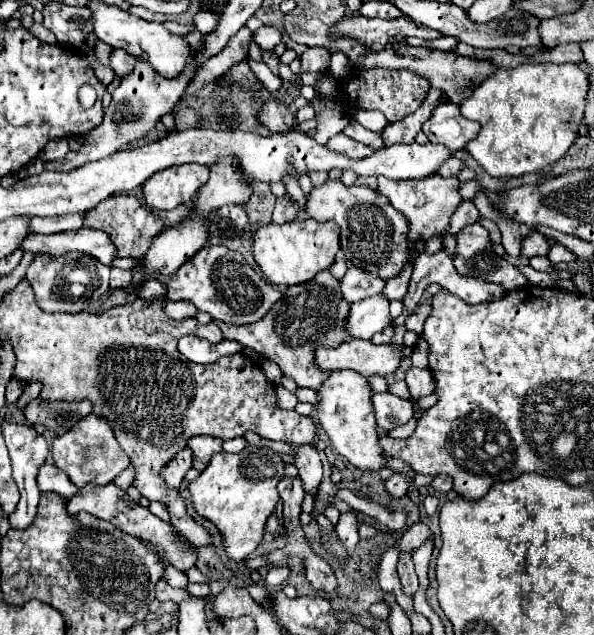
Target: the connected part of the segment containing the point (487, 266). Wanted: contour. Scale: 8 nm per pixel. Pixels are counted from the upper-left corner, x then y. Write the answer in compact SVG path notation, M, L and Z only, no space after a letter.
M480 223L474 225L466 225L458 235L456 235L456 255L454 255L454 267L460 275L464 277L476 277L476 279L484 279L490 283L498 283L502 285L506 291L514 291L520 287L528 285L528 279L512 265L508 263L504 257L496 255L492 249L492 241L490 241L490 233L488 229L484 229Z

